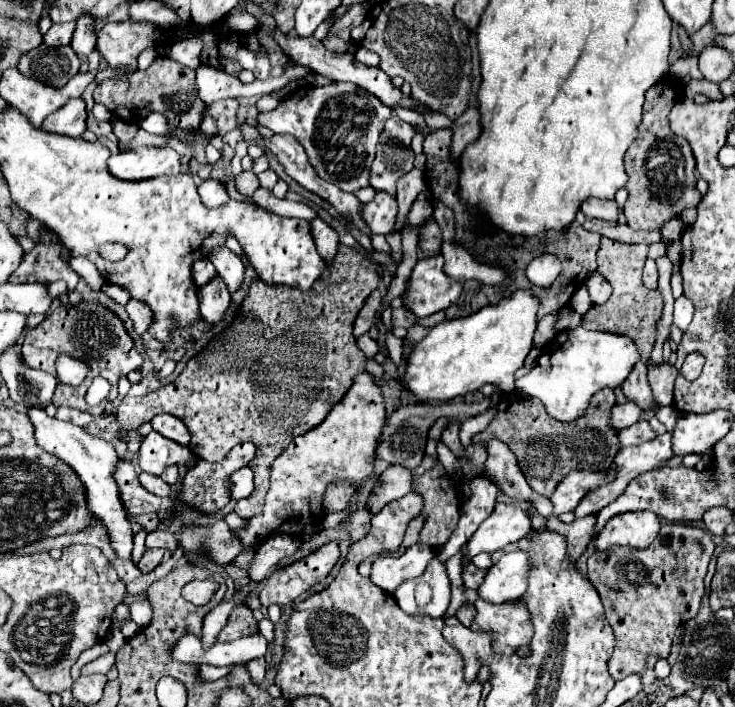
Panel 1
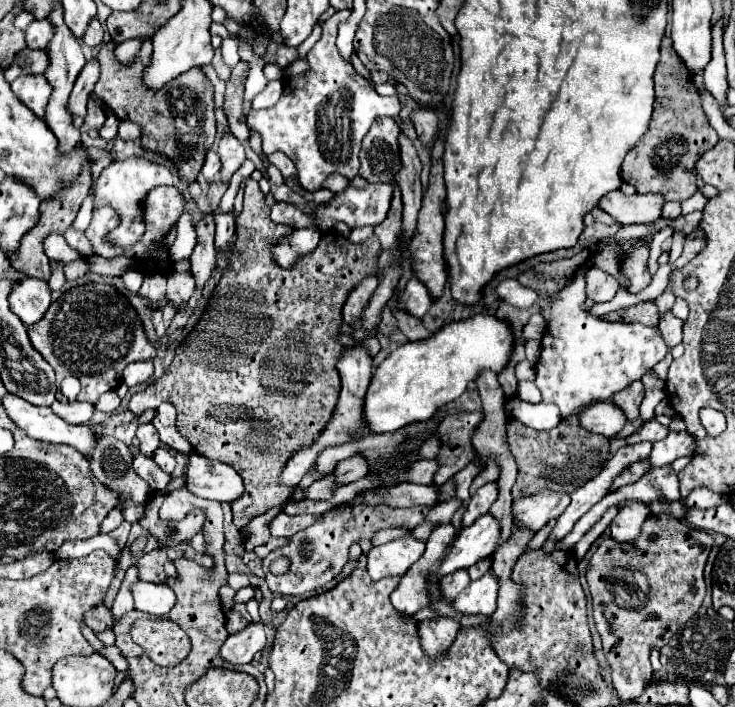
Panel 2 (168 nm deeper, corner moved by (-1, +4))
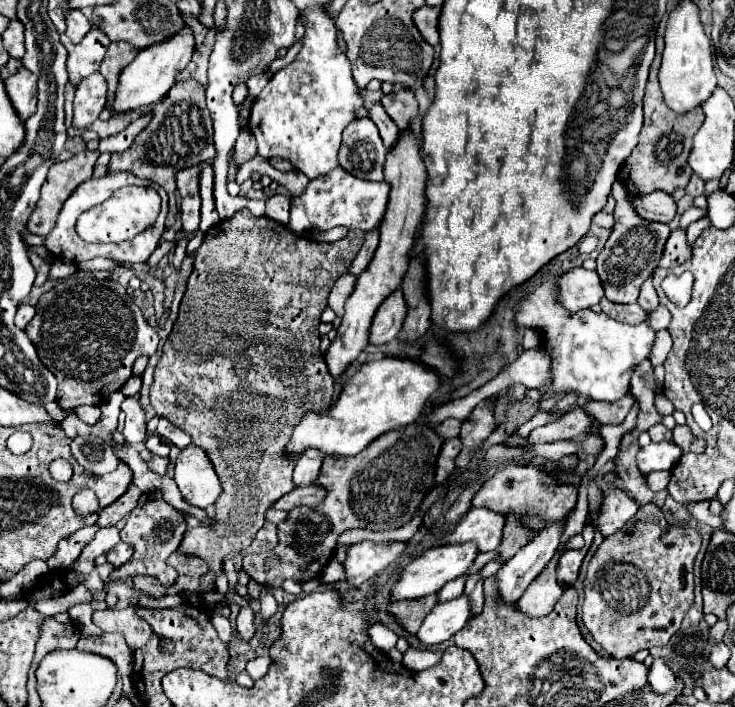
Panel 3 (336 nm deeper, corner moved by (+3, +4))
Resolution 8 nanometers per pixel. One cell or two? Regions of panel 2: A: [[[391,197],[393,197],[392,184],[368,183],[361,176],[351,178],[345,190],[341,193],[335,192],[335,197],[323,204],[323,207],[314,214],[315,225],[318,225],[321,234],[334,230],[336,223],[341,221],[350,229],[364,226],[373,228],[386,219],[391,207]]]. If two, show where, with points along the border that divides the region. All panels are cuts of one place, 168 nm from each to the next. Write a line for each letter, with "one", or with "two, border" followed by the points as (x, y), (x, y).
A: one

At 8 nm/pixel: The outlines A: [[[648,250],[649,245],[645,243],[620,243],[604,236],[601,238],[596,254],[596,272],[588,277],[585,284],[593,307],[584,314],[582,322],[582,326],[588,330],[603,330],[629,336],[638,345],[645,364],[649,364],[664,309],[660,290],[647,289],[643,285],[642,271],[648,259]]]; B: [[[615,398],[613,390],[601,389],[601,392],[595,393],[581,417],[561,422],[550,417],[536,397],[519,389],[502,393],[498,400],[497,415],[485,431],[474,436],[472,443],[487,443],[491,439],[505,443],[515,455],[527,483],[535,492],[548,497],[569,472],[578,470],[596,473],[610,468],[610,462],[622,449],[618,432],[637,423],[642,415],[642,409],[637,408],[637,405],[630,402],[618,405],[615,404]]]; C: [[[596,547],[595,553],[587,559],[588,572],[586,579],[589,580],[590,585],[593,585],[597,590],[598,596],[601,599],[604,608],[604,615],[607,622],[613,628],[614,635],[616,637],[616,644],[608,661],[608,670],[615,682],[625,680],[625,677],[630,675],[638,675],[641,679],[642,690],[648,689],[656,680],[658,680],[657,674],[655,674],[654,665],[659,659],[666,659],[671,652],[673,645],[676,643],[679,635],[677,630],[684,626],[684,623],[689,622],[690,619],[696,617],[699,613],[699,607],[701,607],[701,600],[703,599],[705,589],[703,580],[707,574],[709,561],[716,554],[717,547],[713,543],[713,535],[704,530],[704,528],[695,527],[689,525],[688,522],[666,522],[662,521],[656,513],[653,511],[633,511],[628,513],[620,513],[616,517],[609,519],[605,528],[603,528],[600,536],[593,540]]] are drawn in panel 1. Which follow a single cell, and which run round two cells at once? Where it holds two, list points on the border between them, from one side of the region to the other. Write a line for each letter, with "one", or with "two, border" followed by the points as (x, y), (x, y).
A: two, border (596, 272), (610, 285), (611, 293), (610, 297), (602, 304), (593, 306)
B: two, border (615, 404), (609, 410), (608, 423), (617, 432)
C: two, border (663, 521), (659, 532), (645, 548), (611, 545), (601, 550), (596, 550)

